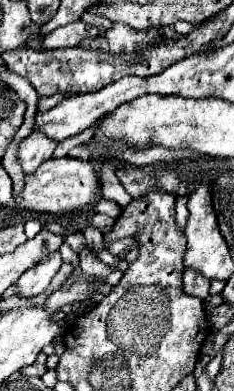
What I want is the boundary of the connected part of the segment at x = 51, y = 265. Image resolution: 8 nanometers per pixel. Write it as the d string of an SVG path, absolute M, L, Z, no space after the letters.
M52 251L44 257L44 261L38 261L34 267L30 267L26 273L22 273L22 277L16 281L18 287L18 295L20 297L36 297L40 295L48 283L52 281L52 277L58 273L62 265L62 257L58 251Z

